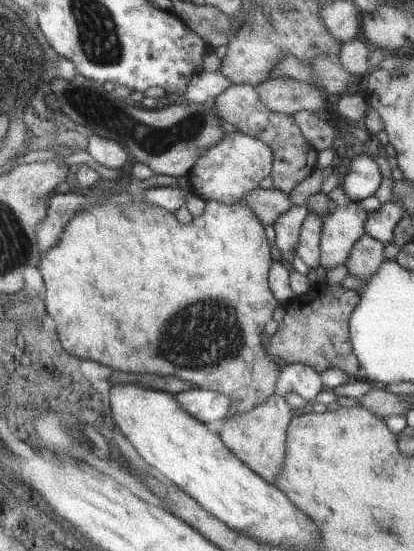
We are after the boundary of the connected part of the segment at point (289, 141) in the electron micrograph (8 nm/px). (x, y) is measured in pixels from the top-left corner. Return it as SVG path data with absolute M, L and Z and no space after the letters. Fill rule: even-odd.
M232 84L227 86L221 94L213 97L211 103L221 120L237 127L239 132L257 138L271 148L273 160L270 178L274 189L289 193L297 186L297 183L316 169L318 152L307 143L307 140L304 140L292 115L275 113L265 107L259 101L254 86Z

